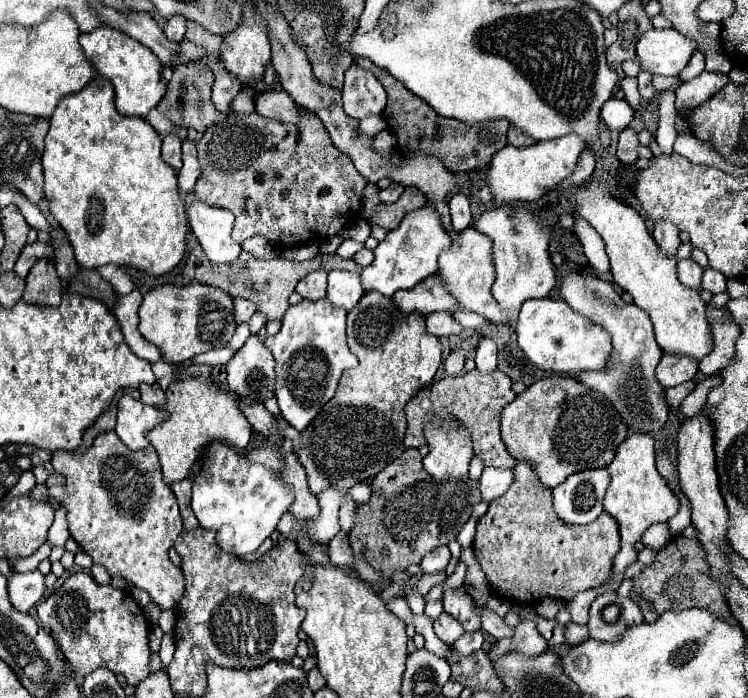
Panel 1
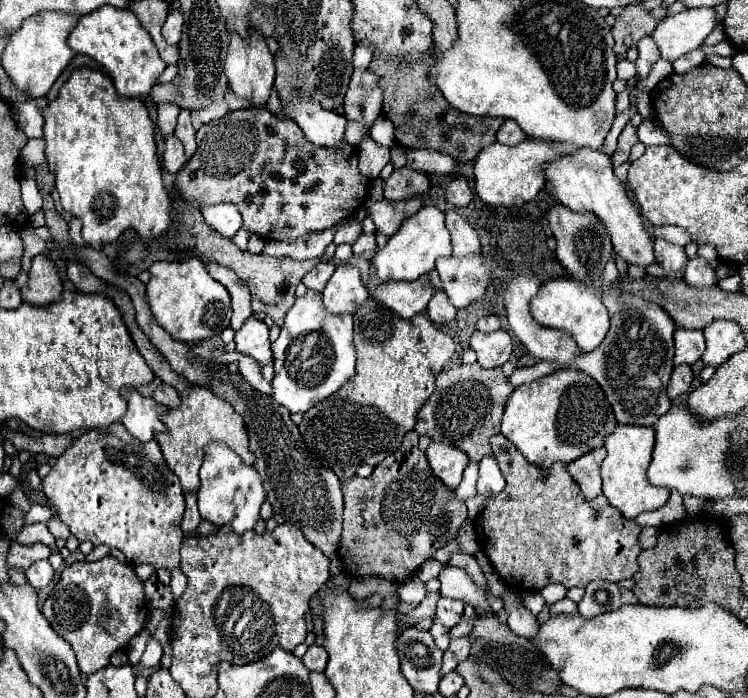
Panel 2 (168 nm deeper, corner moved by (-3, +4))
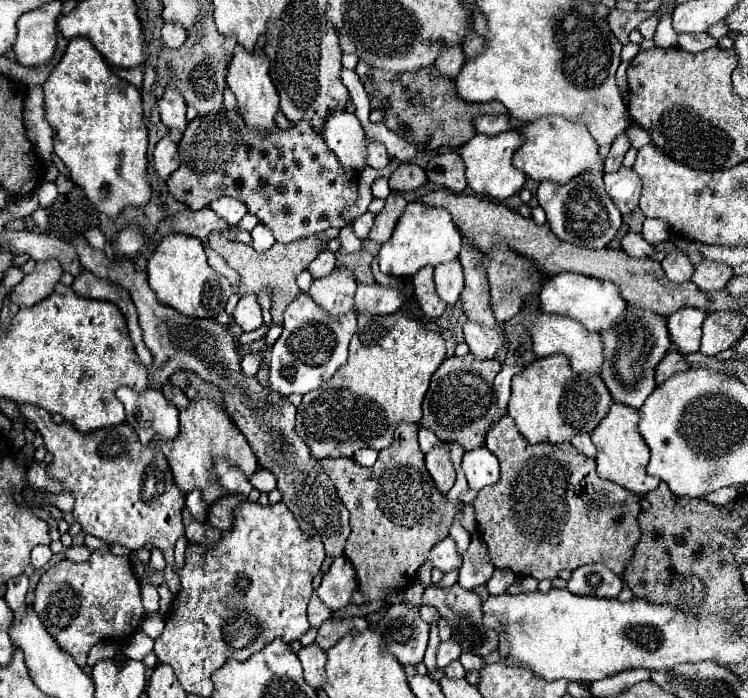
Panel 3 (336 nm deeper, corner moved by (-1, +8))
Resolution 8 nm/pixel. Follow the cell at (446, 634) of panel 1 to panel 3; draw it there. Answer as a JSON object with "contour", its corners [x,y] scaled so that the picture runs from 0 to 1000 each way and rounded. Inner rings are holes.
{"contour":[[[631,768],[626,788],[620,791],[620,808],[612,825],[612,837],[620,845],[631,845],[642,837],[650,837],[660,819],[660,808],[652,797],[652,785],[647,782],[642,768]]]}

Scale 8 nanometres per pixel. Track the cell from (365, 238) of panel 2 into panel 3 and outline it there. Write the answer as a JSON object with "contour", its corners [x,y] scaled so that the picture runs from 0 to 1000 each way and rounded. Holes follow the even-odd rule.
{"contour":[[[489,304],[489,307],[484,307],[481,312],[476,312],[476,315],[473,315],[471,330],[473,330],[476,341],[481,341],[481,344],[489,344],[489,341],[492,341],[495,327],[497,327],[497,315],[500,315],[500,309],[497,309],[495,304]]]}

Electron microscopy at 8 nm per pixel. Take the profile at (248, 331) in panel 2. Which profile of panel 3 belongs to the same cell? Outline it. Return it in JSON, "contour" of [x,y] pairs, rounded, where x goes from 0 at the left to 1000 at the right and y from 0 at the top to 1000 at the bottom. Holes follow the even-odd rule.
{"contour":[[[340,424],[321,427],[313,447],[313,458],[324,470],[324,476],[340,476],[350,467],[350,444]]]}

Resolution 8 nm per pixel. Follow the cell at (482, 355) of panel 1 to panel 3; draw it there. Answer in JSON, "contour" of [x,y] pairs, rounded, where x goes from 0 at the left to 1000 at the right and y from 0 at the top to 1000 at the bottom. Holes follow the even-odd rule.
{"contour":[[[628,458],[620,461],[620,484],[628,496],[628,504],[642,516],[658,516],[666,507],[666,501],[671,501],[679,493],[674,476]]]}

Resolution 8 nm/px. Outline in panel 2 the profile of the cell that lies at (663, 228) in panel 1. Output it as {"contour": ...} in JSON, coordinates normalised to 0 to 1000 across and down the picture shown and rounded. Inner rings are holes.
{"contour":[[[882,341],[874,344],[874,367],[877,367],[877,375],[890,390],[898,390],[898,393],[912,393],[917,375],[920,375],[920,367],[914,364],[912,352],[893,350],[890,344],[882,344]]]}

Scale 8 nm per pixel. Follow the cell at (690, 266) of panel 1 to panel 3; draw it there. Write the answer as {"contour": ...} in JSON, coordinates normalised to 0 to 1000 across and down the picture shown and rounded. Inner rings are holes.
{"contour":[[[941,372],[930,378],[928,393],[925,393],[925,404],[941,418],[968,413],[976,398],[979,398],[979,384],[963,375],[952,375],[952,372]]]}

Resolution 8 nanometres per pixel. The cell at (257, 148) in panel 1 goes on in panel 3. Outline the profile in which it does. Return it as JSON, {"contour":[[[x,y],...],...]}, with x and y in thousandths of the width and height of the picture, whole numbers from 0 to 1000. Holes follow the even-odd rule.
{"contour":[[[294,158],[291,163],[265,166],[251,175],[251,183],[238,203],[241,241],[222,258],[225,275],[257,301],[270,301],[291,281],[310,281],[332,295],[332,304],[345,312],[348,321],[366,332],[369,347],[385,350],[414,338],[428,338],[439,327],[460,327],[460,298],[471,295],[479,284],[479,252],[476,244],[463,244],[447,218],[439,215],[433,198],[412,178],[398,175],[382,186],[366,183],[361,189],[334,186],[318,158]]]}

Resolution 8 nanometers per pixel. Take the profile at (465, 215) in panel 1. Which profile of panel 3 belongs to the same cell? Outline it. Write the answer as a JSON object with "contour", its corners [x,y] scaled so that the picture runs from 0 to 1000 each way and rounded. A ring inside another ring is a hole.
{"contour":[[[594,218],[580,223],[570,238],[572,258],[604,272],[618,275],[623,269],[623,249],[620,249],[620,232],[610,218]]]}

